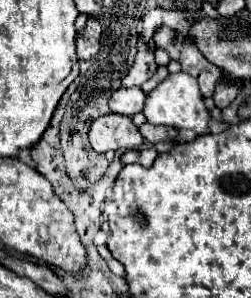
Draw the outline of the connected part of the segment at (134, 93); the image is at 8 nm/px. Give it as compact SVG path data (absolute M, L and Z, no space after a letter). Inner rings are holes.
M121 87L111 95L109 107L113 113L131 117L143 109L143 101L145 101L145 93L141 87L129 87L129 89Z

